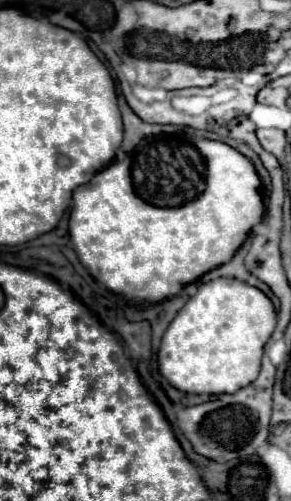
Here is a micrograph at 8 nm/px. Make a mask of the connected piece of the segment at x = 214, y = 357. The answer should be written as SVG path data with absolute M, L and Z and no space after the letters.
M217 278L205 282L165 330L159 346L161 354L157 352L159 372L163 378L169 380L173 388L187 394L233 394L249 386L257 378L261 368L263 346L271 338L275 322L275 308L261 290L235 278Z

